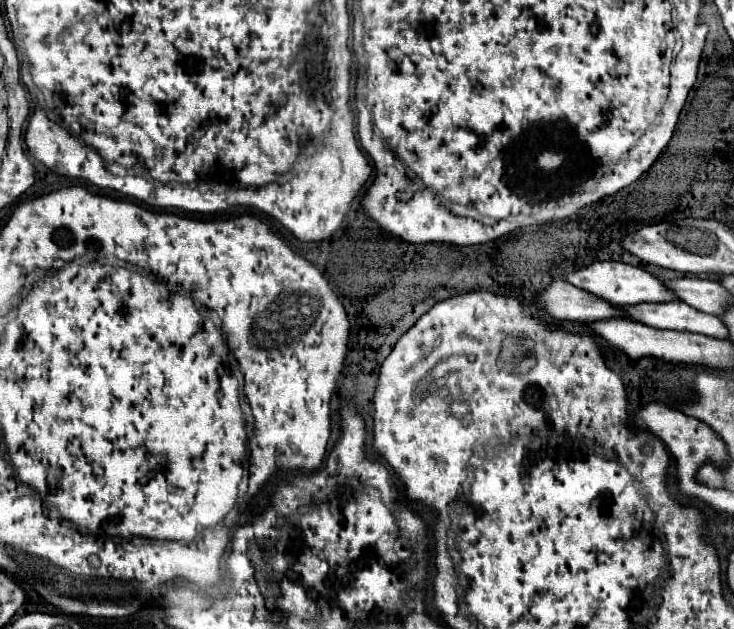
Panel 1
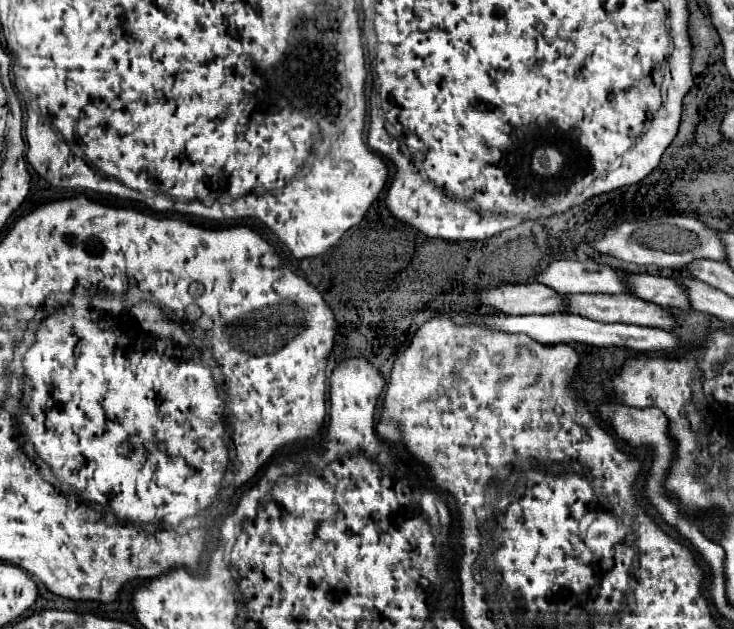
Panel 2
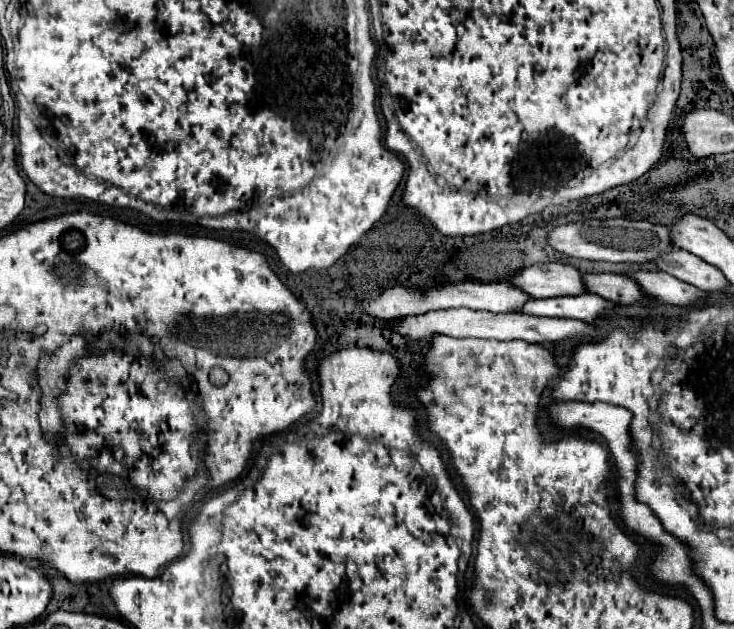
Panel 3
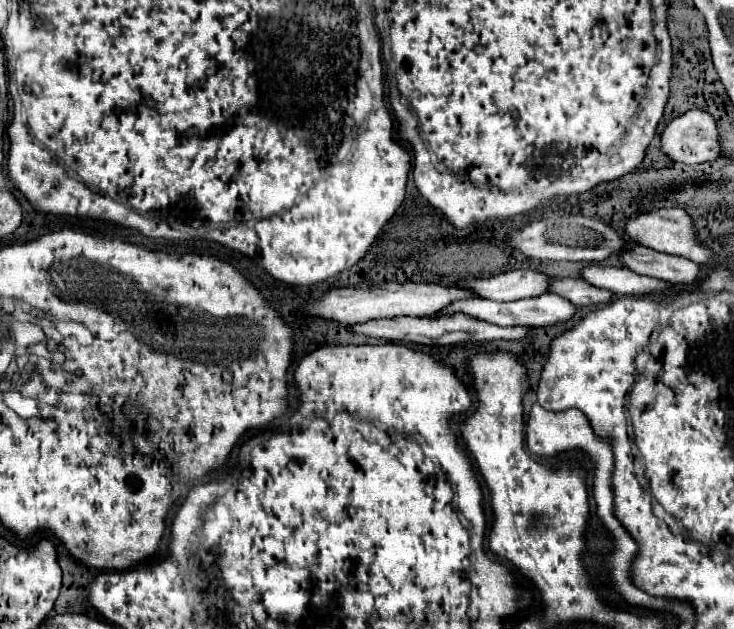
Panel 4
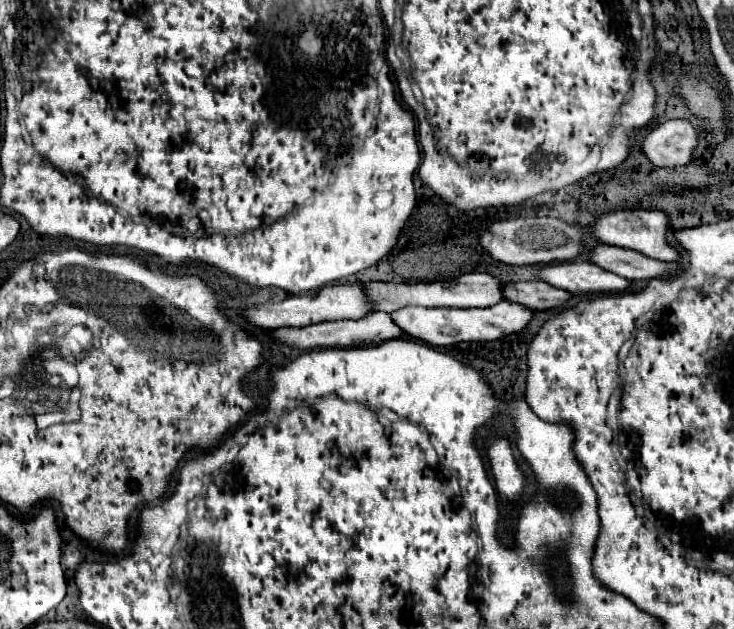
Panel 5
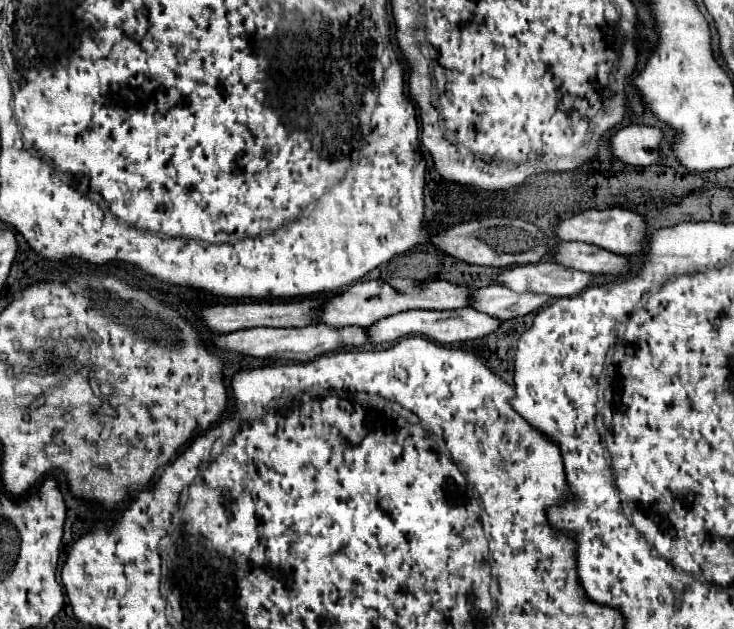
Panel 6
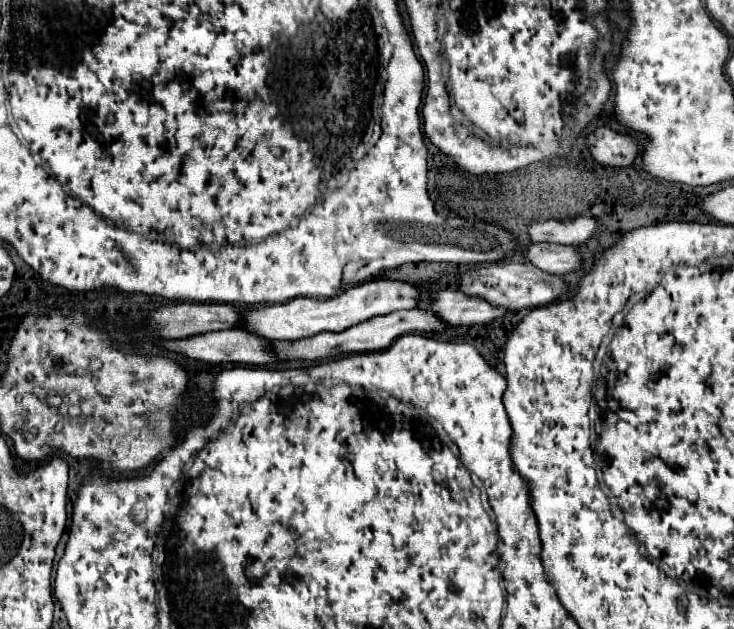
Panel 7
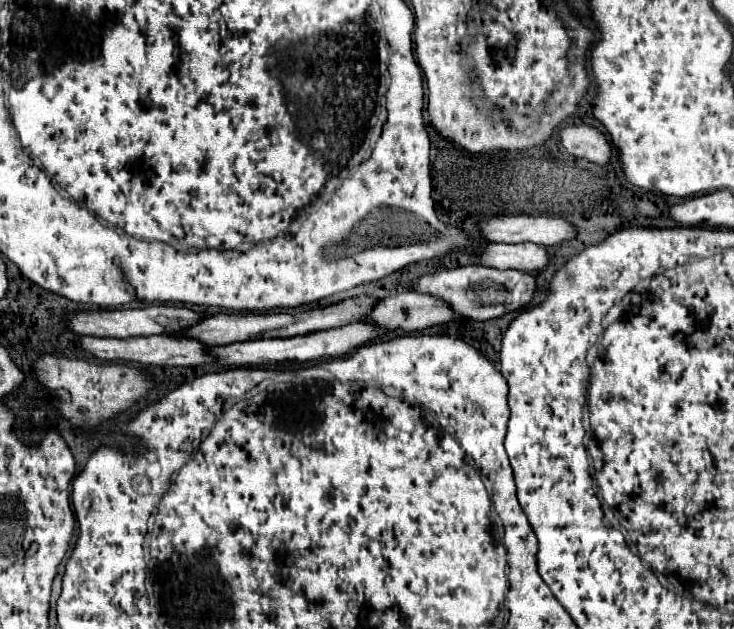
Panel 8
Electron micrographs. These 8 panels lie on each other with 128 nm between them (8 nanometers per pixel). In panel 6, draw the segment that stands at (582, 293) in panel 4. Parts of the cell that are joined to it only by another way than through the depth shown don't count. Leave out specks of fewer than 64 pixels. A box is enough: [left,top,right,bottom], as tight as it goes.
[470,286,548,320]

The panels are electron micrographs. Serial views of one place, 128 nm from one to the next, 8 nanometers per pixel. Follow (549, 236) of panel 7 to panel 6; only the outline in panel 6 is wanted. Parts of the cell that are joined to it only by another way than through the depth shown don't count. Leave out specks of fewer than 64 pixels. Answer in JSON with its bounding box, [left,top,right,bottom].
[554,208,646,254]

